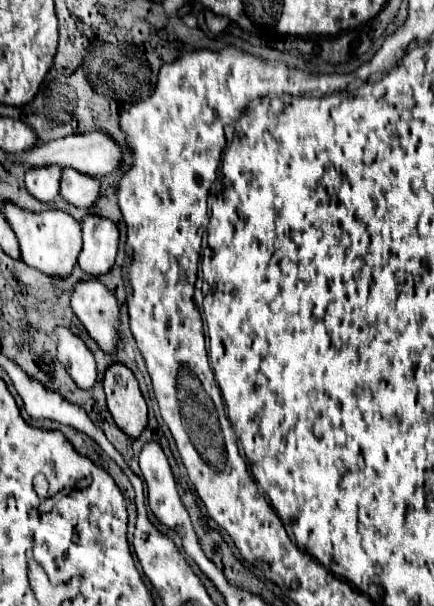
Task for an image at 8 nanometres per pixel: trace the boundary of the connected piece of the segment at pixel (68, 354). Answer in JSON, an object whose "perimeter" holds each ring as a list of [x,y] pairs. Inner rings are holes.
{"perimeter":[[[56,328],[56,342],[58,342],[58,360],[76,382],[78,388],[90,390],[96,384],[96,360],[90,348],[84,344],[82,338],[72,334],[66,328]]]}

